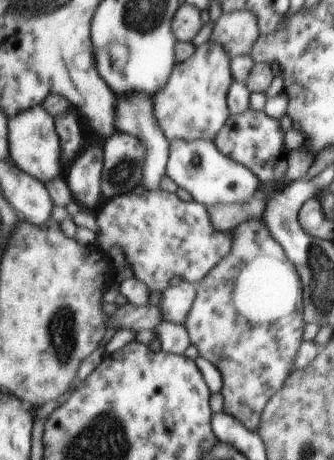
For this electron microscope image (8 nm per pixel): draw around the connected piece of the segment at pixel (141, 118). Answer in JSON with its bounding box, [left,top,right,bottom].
[116,95,170,191]

